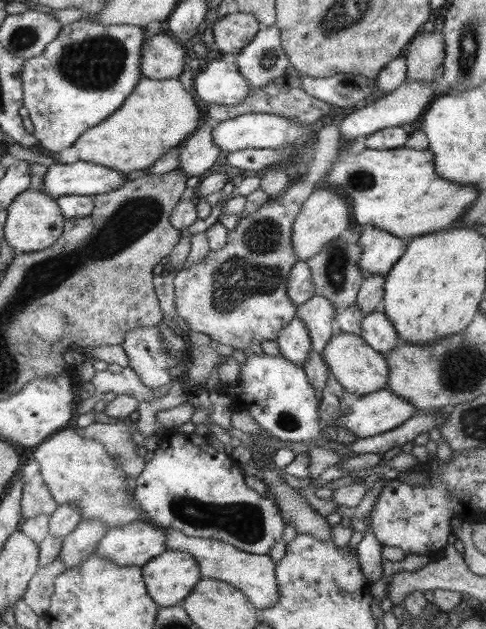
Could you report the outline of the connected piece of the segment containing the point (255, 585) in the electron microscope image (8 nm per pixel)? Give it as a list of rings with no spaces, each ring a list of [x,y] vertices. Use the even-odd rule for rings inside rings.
[[[163,527],[163,532],[165,532],[166,542],[168,542],[166,551],[181,551],[192,555],[198,561],[202,579],[214,578],[236,586],[246,595],[256,610],[269,608],[279,601],[281,594],[275,577],[275,562],[269,555],[246,553],[224,541],[189,537],[172,527]]]

